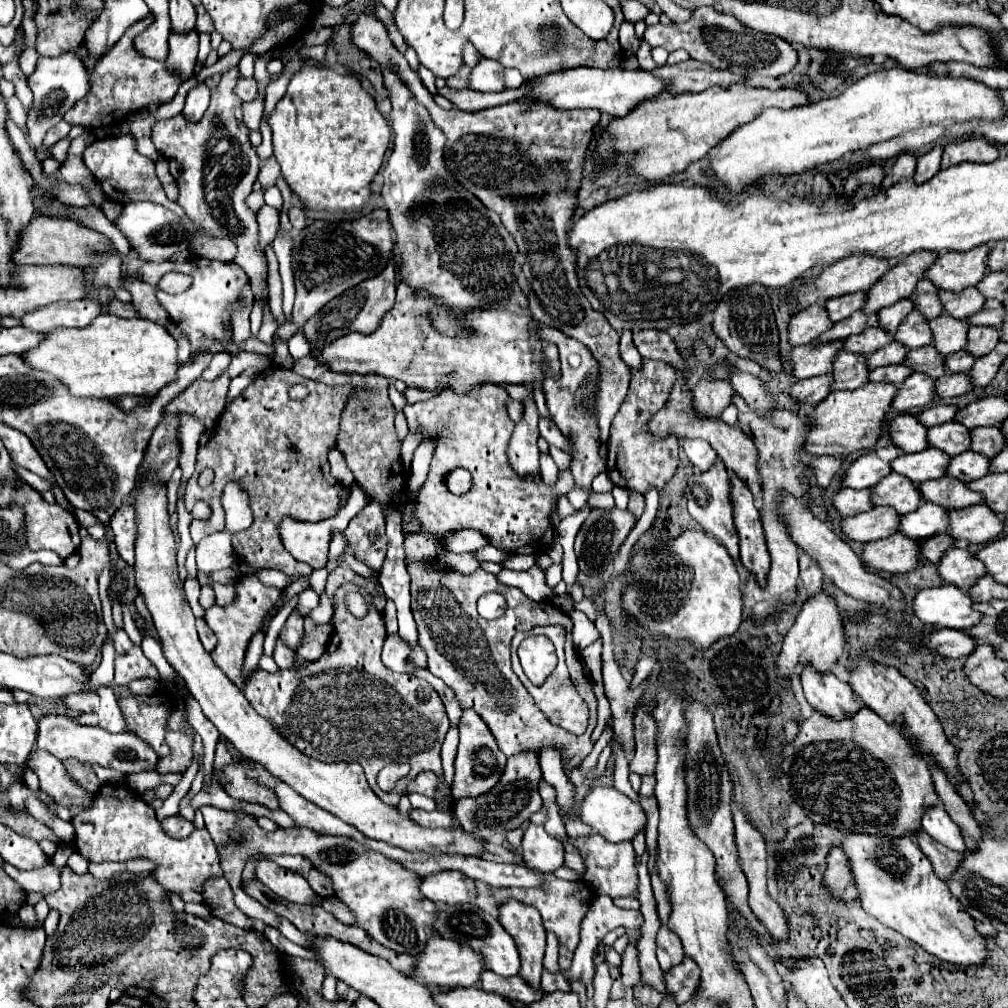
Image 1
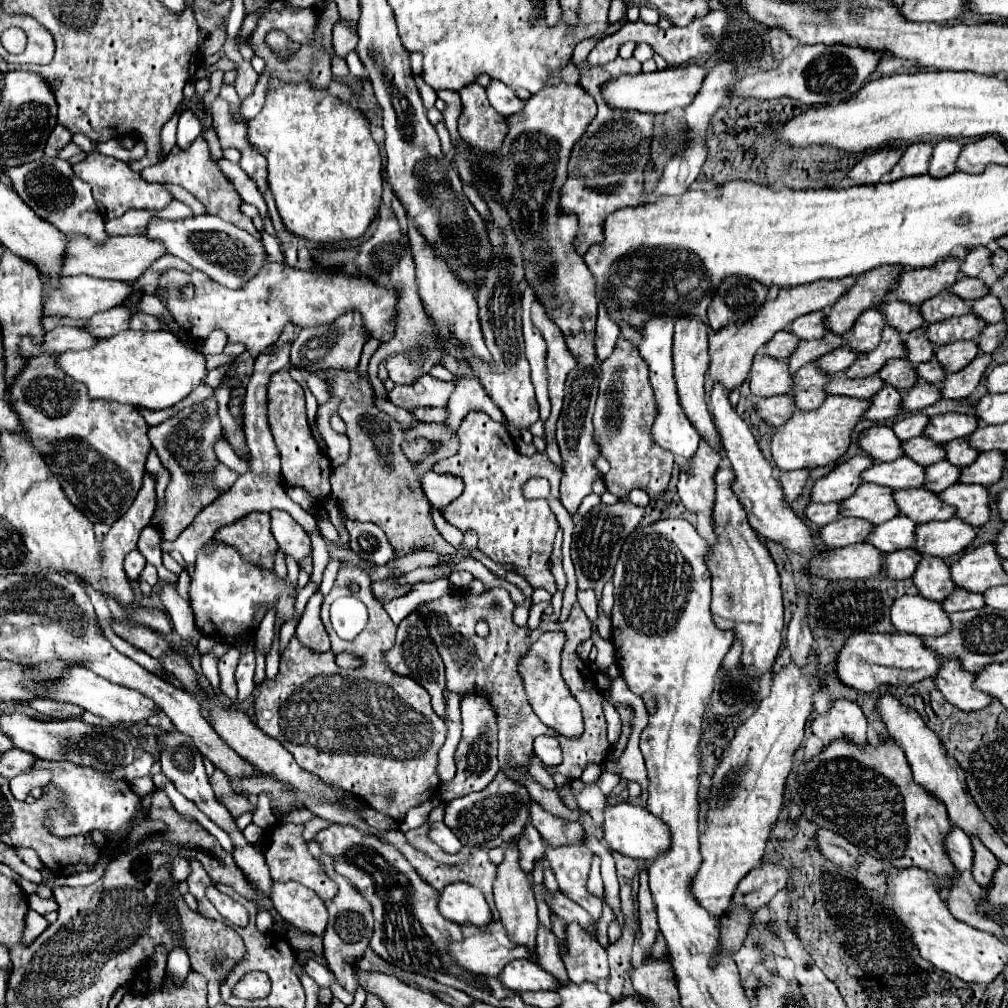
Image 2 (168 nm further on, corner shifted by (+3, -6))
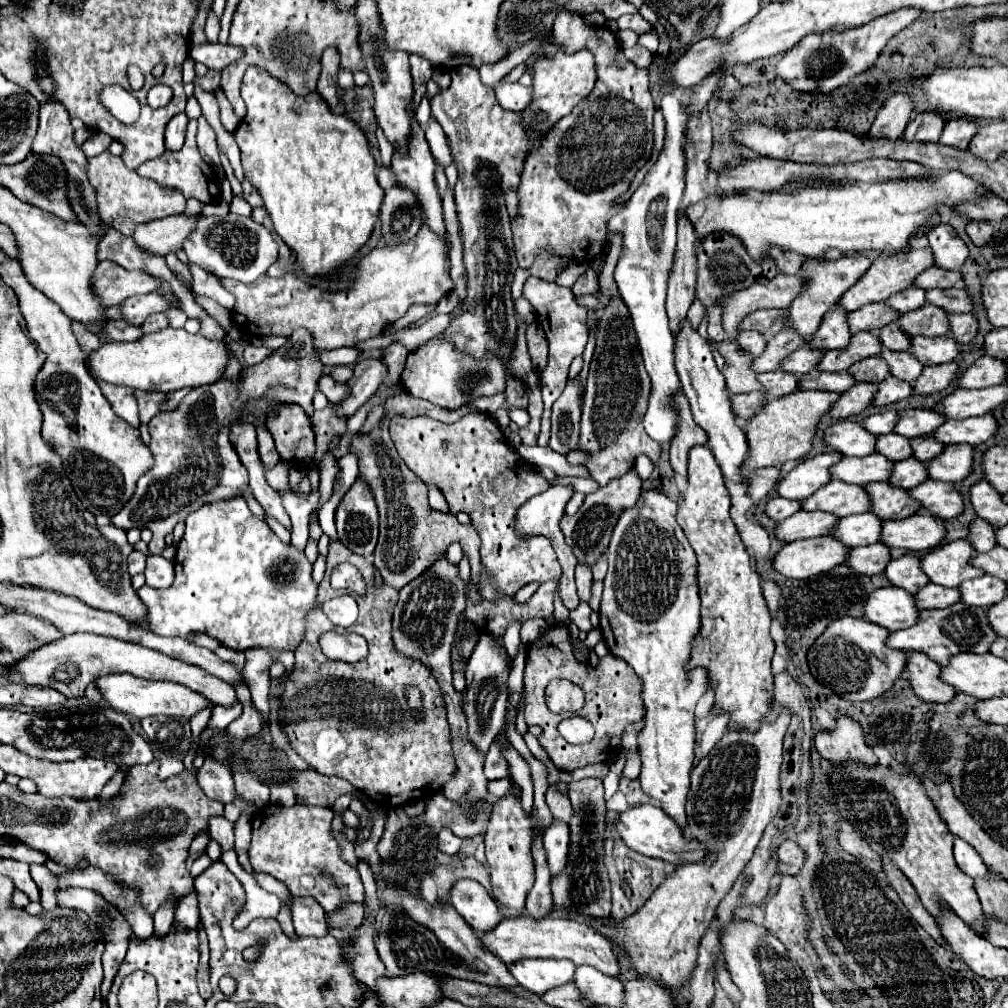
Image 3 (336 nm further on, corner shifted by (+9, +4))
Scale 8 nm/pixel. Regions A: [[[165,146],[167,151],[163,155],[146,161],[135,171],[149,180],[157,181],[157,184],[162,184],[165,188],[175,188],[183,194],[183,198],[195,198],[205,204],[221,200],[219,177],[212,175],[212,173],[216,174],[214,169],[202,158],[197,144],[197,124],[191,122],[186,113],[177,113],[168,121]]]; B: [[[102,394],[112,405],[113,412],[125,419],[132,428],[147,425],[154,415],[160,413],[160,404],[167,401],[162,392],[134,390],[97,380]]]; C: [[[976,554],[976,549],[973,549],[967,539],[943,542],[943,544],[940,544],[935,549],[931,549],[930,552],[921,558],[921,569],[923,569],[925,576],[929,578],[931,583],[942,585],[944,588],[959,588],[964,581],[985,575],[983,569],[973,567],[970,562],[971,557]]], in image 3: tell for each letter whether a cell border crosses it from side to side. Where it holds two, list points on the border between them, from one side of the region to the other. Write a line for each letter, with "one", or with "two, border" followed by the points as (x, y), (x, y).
A: two, border (191, 122), (186, 127), (182, 145), (178, 149), (167, 150)
B: two, border (135, 390), (133, 395), (138, 410), (138, 420), (141, 424)
C: one

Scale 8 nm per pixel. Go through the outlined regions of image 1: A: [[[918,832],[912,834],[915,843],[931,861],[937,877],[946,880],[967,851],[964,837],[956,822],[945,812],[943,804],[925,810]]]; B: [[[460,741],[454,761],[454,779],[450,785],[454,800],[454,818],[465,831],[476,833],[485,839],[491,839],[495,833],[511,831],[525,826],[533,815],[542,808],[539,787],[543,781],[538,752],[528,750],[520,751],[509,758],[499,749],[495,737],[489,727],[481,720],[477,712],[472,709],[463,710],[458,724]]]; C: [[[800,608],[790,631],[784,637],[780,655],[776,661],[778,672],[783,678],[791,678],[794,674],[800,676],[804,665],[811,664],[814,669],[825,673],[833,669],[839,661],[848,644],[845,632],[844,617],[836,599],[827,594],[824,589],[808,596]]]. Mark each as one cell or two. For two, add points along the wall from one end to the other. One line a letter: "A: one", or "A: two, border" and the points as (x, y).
A: two, border (921, 828), (949, 848), (961, 852)
B: two, border (508, 758), (501, 778), (496, 785), (478, 796), (464, 797), (454, 801)
C: one

